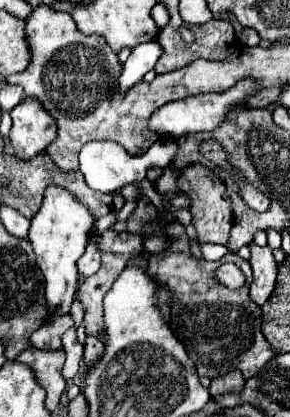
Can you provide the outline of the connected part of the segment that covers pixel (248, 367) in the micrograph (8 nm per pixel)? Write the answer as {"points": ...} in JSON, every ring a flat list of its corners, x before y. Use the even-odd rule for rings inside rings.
{"points":[[178,222,168,230,170,246,168,252,160,256,150,256,150,276,160,284,168,286,174,292,172,302,172,330,188,350,190,360,196,364,200,376,216,378,232,370,240,370,246,378,252,378,266,362,274,358,274,350,264,340,260,332,262,310,248,296,248,286,252,282,252,270,246,260,238,254,226,254,222,260,232,260,246,276,246,282,238,290,230,290,214,278,216,268,222,262,208,262,204,258,194,258,190,254,190,238,184,232,184,226],[184,310,184,322,180,328,180,314]]}

